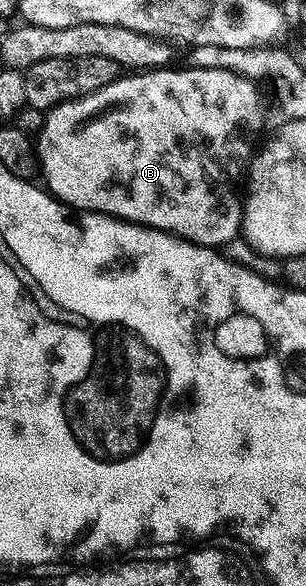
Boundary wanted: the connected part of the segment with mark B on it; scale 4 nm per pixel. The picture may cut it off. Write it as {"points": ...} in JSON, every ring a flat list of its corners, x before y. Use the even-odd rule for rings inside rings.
{"points":[[199,66,174,69,126,72,88,96,45,111,46,119,36,135,41,181,59,202,79,212,102,211,109,218,159,230,192,245,222,248,218,246,233,243,242,229,240,187,247,177,258,133,266,122,262,98,255,83,231,70],[78,134,110,134,106,146,90,154,88,166,86,158,78,158,82,156,78,154],[90,164,98,164,99,172,94,172],[100,164,106,166,105,175,100,172],[104,181,106,190,94,190]]}

